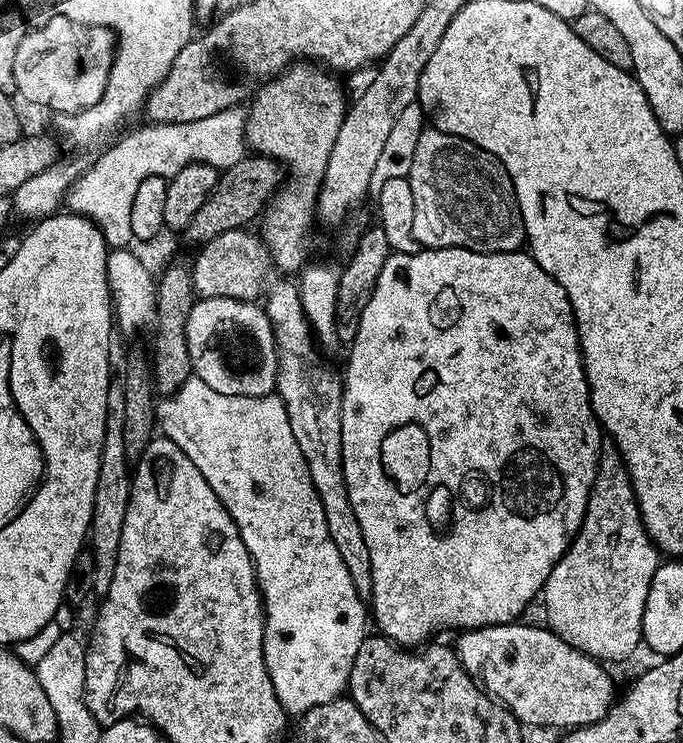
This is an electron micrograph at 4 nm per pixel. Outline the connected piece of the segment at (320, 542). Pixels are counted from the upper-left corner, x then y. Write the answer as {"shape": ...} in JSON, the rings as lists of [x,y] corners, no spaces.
{"shape":[[[192,375],[177,392],[161,399],[156,406],[158,428],[165,437],[179,447],[197,466],[198,471],[210,484],[210,489],[221,500],[222,506],[229,511],[231,518],[242,534],[242,542],[246,542],[246,550],[252,559],[256,571],[256,584],[260,587],[260,598],[264,602],[264,661],[270,674],[270,682],[274,682],[274,694],[278,694],[278,702],[282,702],[284,711],[299,714],[306,710],[314,710],[314,706],[322,706],[322,702],[339,700],[345,695],[350,670],[354,666],[354,658],[358,658],[358,646],[362,646],[366,635],[364,627],[370,624],[370,616],[366,611],[365,601],[354,590],[354,582],[350,582],[350,573],[342,563],[342,557],[330,539],[330,530],[326,530],[326,514],[322,514],[322,502],[314,490],[314,482],[310,482],[310,470],[306,466],[306,458],[302,458],[302,450],[298,450],[298,441],[294,438],[294,430],[290,430],[290,414],[286,414],[286,406],[279,395],[270,396],[235,396],[234,394],[218,394],[218,390],[210,390],[206,382]]]}

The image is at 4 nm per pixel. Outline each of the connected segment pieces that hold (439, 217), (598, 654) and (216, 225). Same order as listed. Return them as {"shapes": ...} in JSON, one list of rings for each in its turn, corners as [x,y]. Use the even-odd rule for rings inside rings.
{"shapes":[[[[431,126],[425,127],[418,140],[418,146],[415,147],[413,166],[407,178],[410,182],[410,190],[414,190],[414,238],[418,238],[418,242],[424,248],[469,248],[475,252],[514,252],[525,243],[522,210],[518,206],[518,198],[510,174],[502,166],[497,156],[474,146],[474,142],[463,140],[454,134],[446,134]]],[[[612,441],[600,445],[600,458],[596,464],[595,484],[587,502],[587,512],[583,524],[576,532],[571,546],[550,572],[541,592],[544,612],[548,615],[547,627],[561,636],[570,646],[588,656],[603,661],[606,656],[623,656],[628,652],[635,657],[637,652],[632,644],[641,647],[636,632],[642,632],[642,618],[651,582],[660,565],[660,552],[641,521],[639,504],[629,480],[628,468],[620,457],[620,452]]],[[[252,154],[244,157],[238,164],[223,169],[206,202],[199,207],[198,214],[190,221],[190,226],[183,230],[182,239],[188,244],[203,246],[218,234],[251,225],[248,223],[253,219],[254,222],[263,213],[283,181],[283,167],[268,156]]]]}

